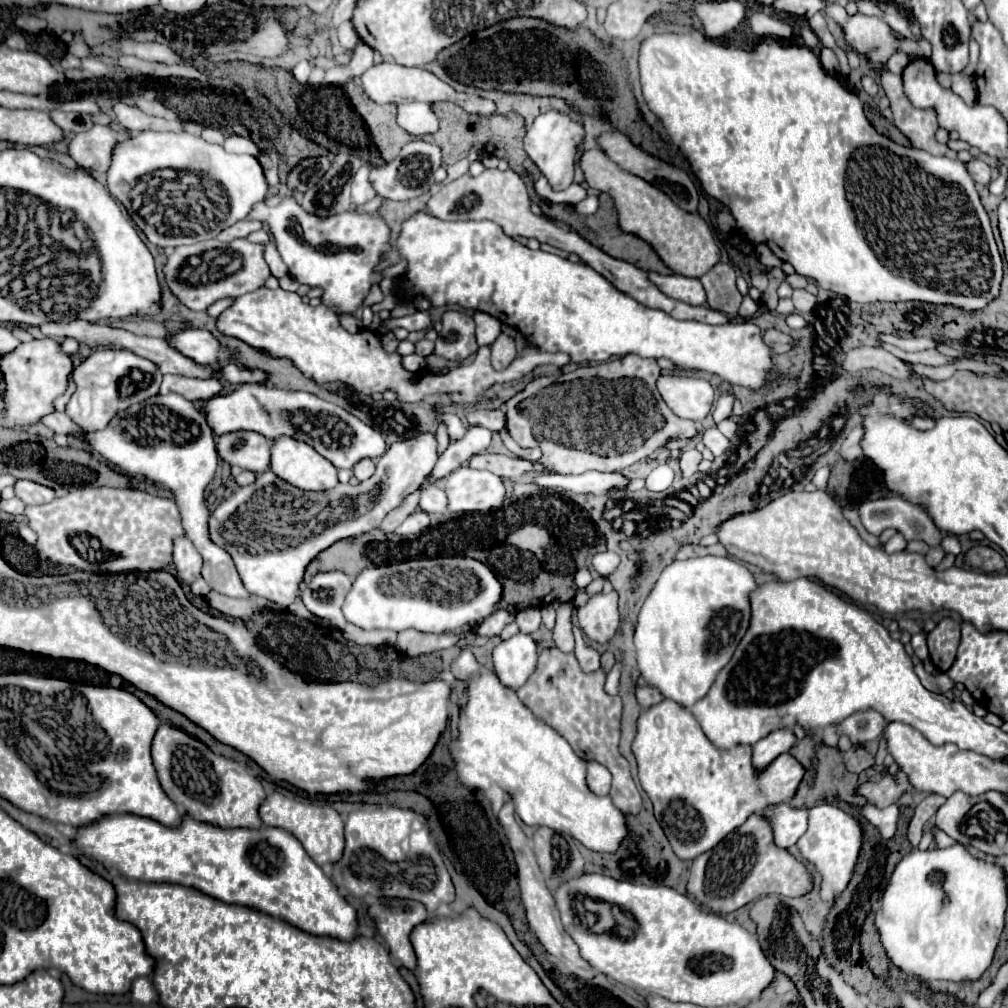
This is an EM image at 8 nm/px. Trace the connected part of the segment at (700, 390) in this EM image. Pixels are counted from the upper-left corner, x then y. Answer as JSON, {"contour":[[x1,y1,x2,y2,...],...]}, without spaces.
{"contour":[[660,374,656,386,668,408,680,418,698,422,704,420,712,408,714,390,702,378,682,374]]}

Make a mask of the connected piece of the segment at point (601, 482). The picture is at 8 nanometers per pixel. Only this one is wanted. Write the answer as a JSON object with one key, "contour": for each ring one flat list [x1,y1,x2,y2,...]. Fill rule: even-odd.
{"contour":[[590,470,590,472,584,472,584,474,576,474,576,476,534,473,531,475,529,482,541,488,548,488,548,490,586,492,586,494,596,494,596,496,610,496,610,494,616,494,616,492,624,492,626,486,630,484,630,478,626,478,620,472]]}

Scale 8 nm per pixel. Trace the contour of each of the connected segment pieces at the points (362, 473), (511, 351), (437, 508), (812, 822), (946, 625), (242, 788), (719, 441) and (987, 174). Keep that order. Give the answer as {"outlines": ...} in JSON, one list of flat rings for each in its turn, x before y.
{"outlines":[[[364,458,364,460,360,460,352,470,354,470,354,476,356,476,358,480,366,480,366,478,370,478,370,476,374,474,374,460]],[[500,334,496,338,496,342,492,344,492,366,496,370,502,370,506,368,512,360,516,358,516,344,514,344,514,338,506,336,506,334]],[[436,484,428,486,420,496,420,508,428,514,442,514,442,512,446,512,446,506,448,506,448,496]],[[820,804,810,810,808,830,796,846,798,846,800,854,810,864,814,864,814,868,822,876,820,898,824,902,834,902,846,890,846,886,854,874,856,862,858,862,858,856,862,850,862,828,850,814,842,812,834,804]],[[942,618,932,632,928,632,928,652,930,660,936,670,948,672,950,666,956,660,960,640,960,626,956,626,956,620]],[[162,724,152,742,152,760,162,790,190,818,220,828,260,828,258,808,266,798,260,780,238,762,214,754,190,734]],[[714,426,704,430,702,442,704,442,704,446,706,446,714,456,722,456,722,454,728,450,728,446,730,446,730,440,728,440,718,428,714,428]],[[970,160,968,162,968,172,972,174,972,178,974,178,976,184,988,184,992,180,992,170,982,160]]]}

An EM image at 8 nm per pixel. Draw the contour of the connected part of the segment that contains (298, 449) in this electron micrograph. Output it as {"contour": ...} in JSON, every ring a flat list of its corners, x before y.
{"contour":[[278,438,274,442,272,472,300,490,324,492,338,486,338,468,316,454,312,446,292,438]]}

